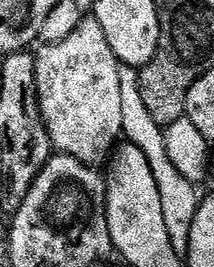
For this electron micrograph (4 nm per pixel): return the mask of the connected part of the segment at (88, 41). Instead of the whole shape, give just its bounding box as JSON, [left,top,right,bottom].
[35,18,122,166]

